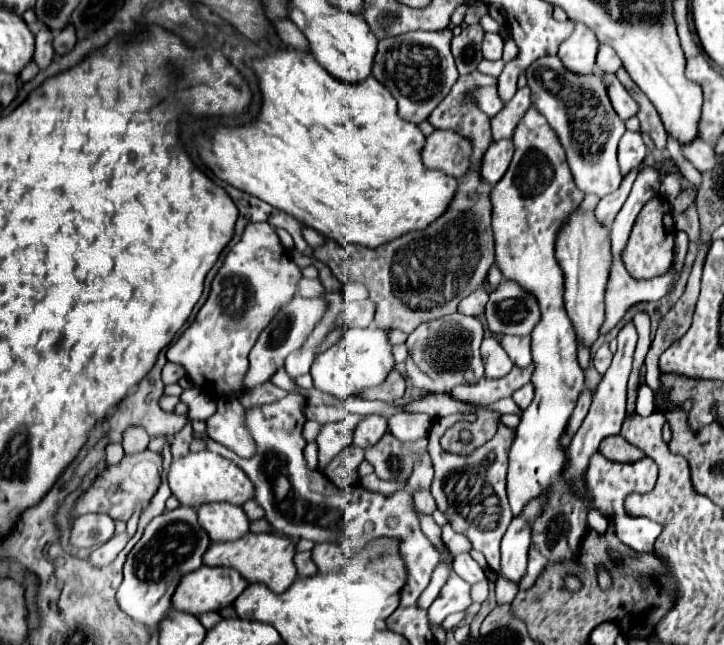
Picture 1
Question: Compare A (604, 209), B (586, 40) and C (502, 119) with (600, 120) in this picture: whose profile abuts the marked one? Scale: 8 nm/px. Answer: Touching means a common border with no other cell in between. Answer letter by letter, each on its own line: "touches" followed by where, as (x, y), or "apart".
A: touches (615, 189)
B: touches (572, 70)
C: touches (530, 94)

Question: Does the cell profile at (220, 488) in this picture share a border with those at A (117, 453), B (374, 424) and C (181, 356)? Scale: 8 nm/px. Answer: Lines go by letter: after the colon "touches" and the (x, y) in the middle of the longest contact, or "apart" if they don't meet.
A: apart
B: apart
C: apart

